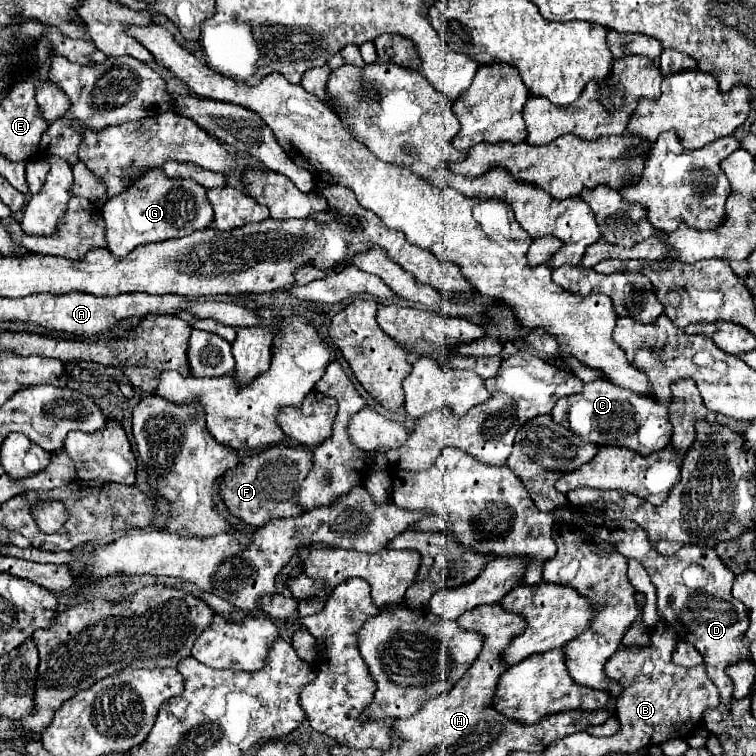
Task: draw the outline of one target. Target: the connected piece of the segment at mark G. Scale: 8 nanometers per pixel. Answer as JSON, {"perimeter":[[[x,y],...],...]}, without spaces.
{"perimeter":[[[151,168],[149,172],[145,172],[137,182],[133,182],[127,190],[123,190],[121,194],[109,198],[103,208],[101,214],[105,218],[107,224],[107,248],[111,250],[111,254],[115,258],[125,258],[133,248],[141,246],[141,244],[151,244],[151,242],[163,242],[163,240],[171,240],[171,238],[183,238],[187,234],[193,234],[197,230],[207,230],[211,228],[213,222],[213,208],[205,196],[205,188],[199,186],[193,180],[169,180],[165,176],[161,176],[159,168]]]}

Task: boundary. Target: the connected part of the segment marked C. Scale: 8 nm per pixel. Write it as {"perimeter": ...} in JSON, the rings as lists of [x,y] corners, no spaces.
{"perimeter":[[[607,380],[589,382],[581,394],[557,400],[551,416],[557,424],[573,430],[581,440],[601,446],[627,446],[645,456],[669,446],[673,434],[667,404],[661,406],[653,398],[629,392]]]}

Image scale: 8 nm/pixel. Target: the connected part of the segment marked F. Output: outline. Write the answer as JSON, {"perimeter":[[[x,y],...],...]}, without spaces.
{"perimeter":[[[279,446],[259,452],[227,472],[225,486],[221,488],[223,502],[233,516],[251,526],[261,526],[277,518],[297,516],[297,508],[293,508],[293,504],[297,504],[297,488],[301,486],[301,480],[305,480],[305,476],[309,474],[311,464],[313,452],[301,446]]]}

